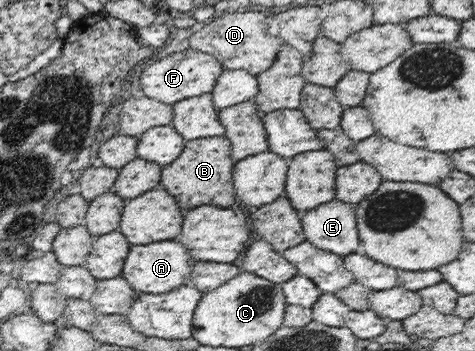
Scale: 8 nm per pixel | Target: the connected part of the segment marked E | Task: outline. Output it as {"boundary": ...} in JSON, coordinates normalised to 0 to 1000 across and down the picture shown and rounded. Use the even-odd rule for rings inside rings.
{"boundary":[[[699,570],[636,615],[644,687],[665,707],[726,732],[756,698],[749,587]]]}

